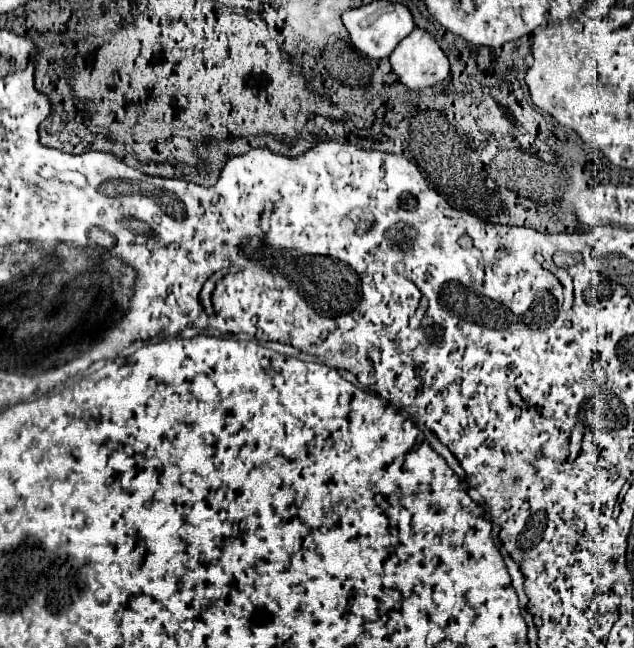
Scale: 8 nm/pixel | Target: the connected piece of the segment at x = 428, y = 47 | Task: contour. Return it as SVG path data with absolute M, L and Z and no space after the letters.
M418 26L394 48L390 64L398 80L412 90L434 86L450 74L448 56L432 34Z

